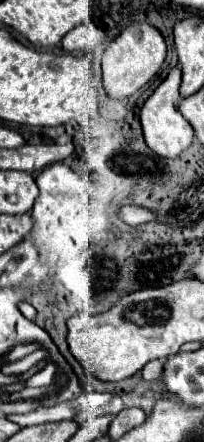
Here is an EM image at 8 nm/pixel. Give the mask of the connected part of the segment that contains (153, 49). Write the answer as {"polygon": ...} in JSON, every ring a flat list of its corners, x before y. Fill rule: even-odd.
{"polygon":[[130,23,122,33,106,47,102,55,102,81,104,89,114,99,126,99,148,83,166,59,166,43,162,33,150,23]]}

